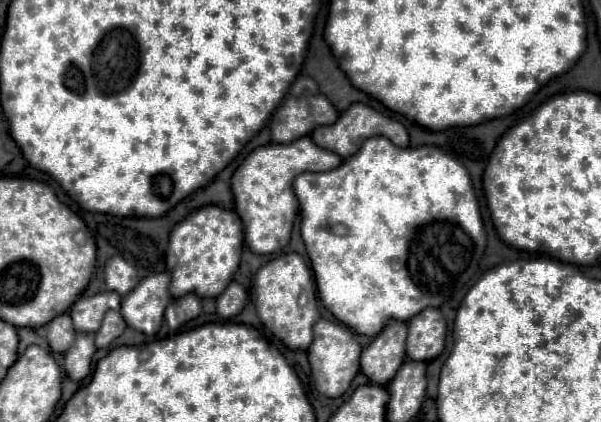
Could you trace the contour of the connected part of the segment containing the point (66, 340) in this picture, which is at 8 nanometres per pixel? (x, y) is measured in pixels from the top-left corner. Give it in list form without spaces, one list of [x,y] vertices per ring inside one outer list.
[[[68,313],[52,319],[46,325],[46,329],[48,329],[48,343],[54,353],[66,353],[66,349],[70,349],[70,345],[74,343],[76,331],[72,327],[72,319]]]

